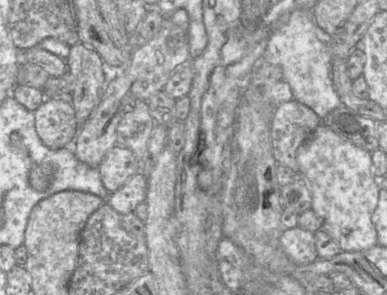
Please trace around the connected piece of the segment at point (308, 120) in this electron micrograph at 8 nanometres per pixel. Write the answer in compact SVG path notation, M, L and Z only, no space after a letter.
M294 99L275 107L270 142L276 162L298 173L296 151L320 124L321 119L313 110Z

